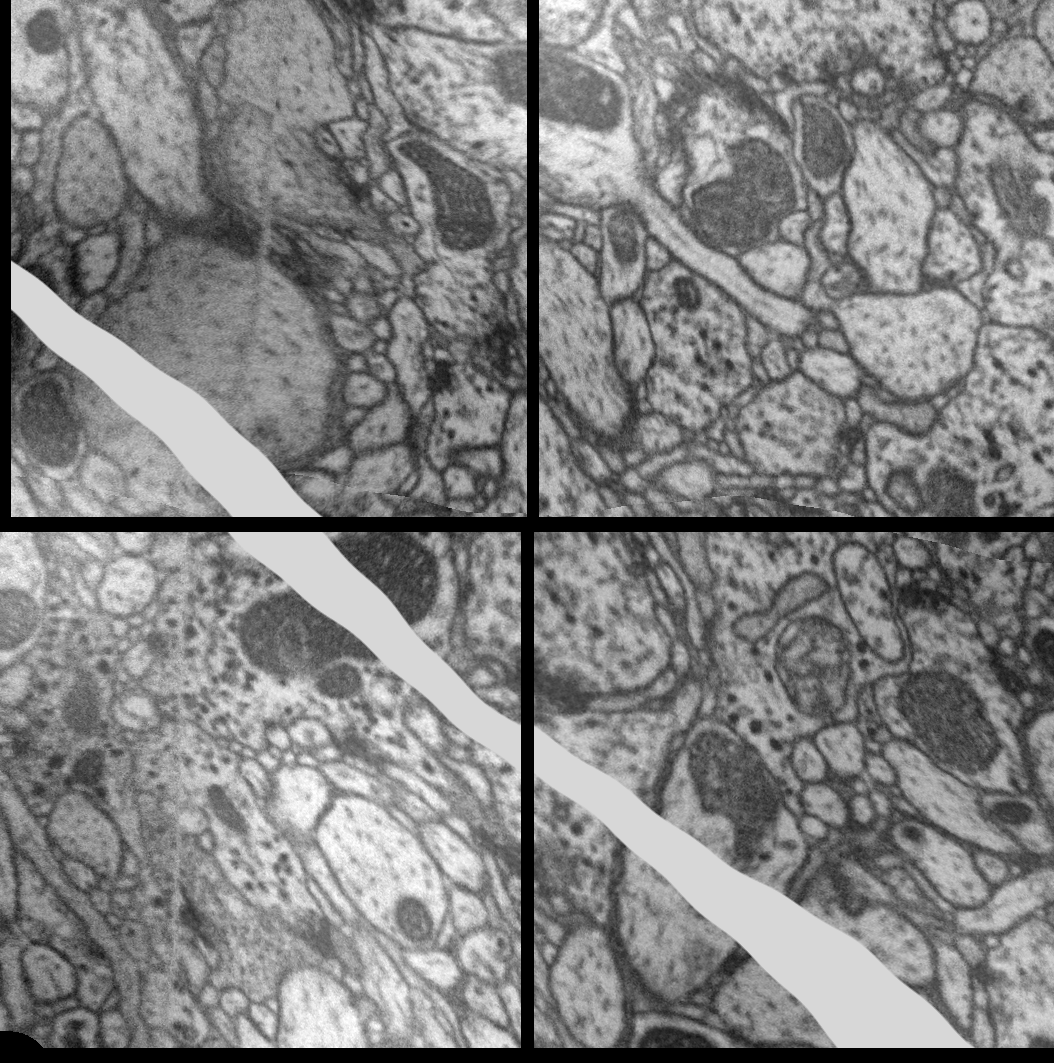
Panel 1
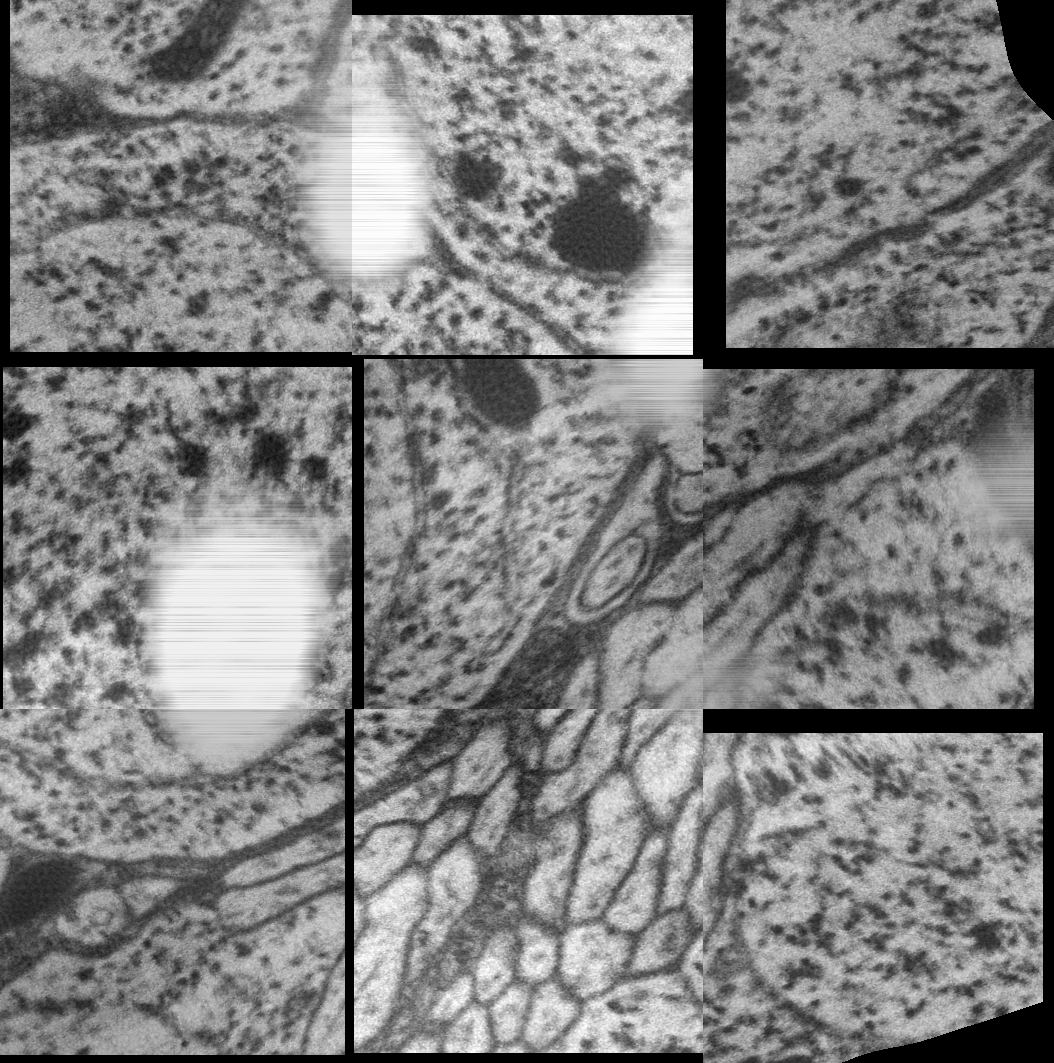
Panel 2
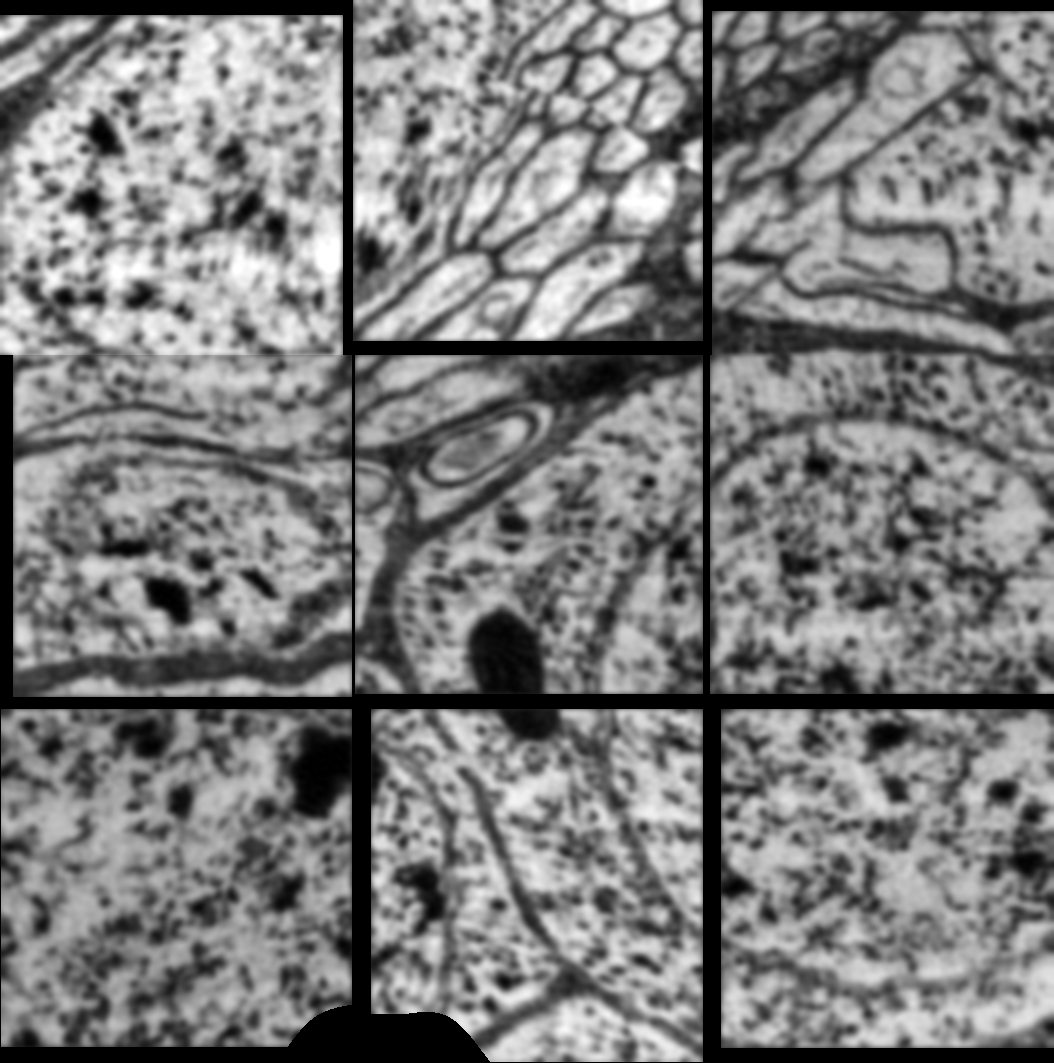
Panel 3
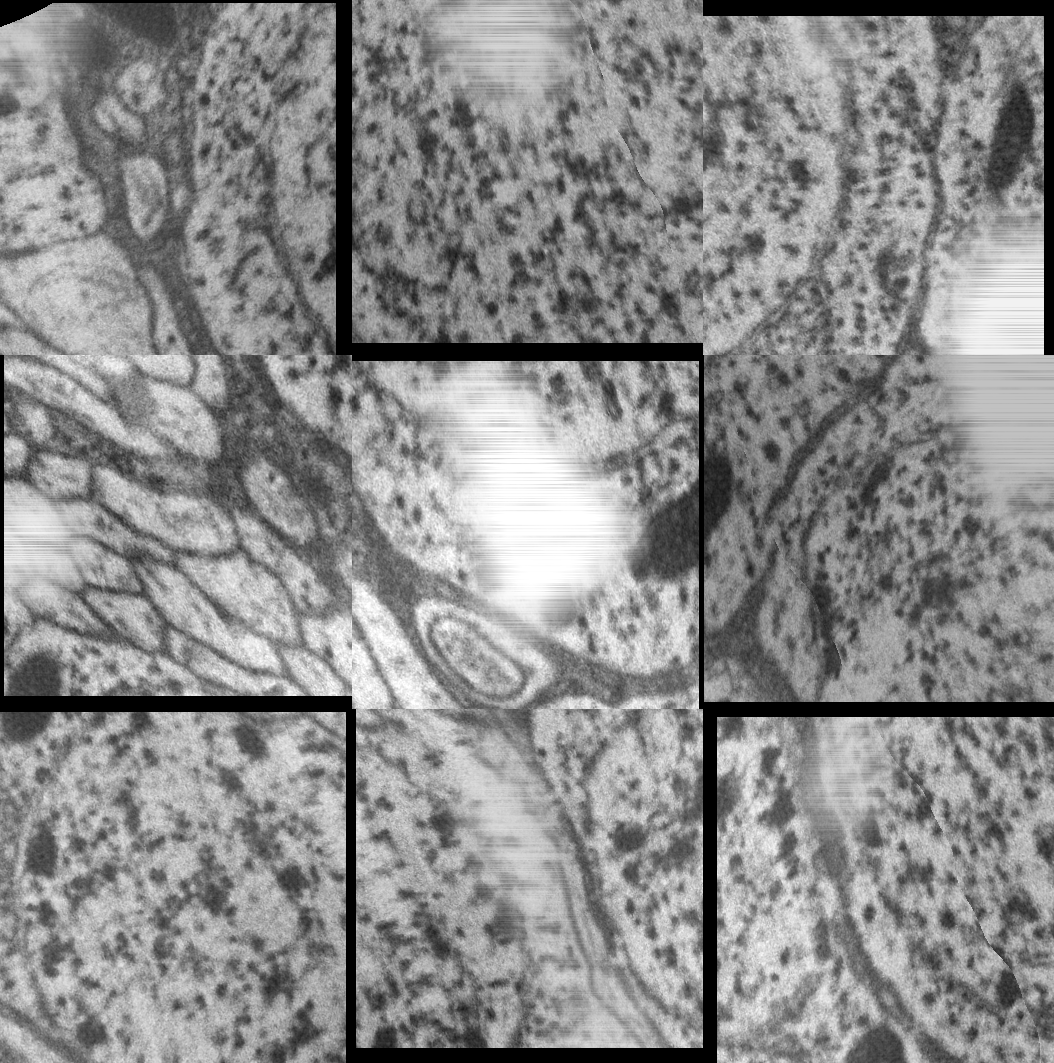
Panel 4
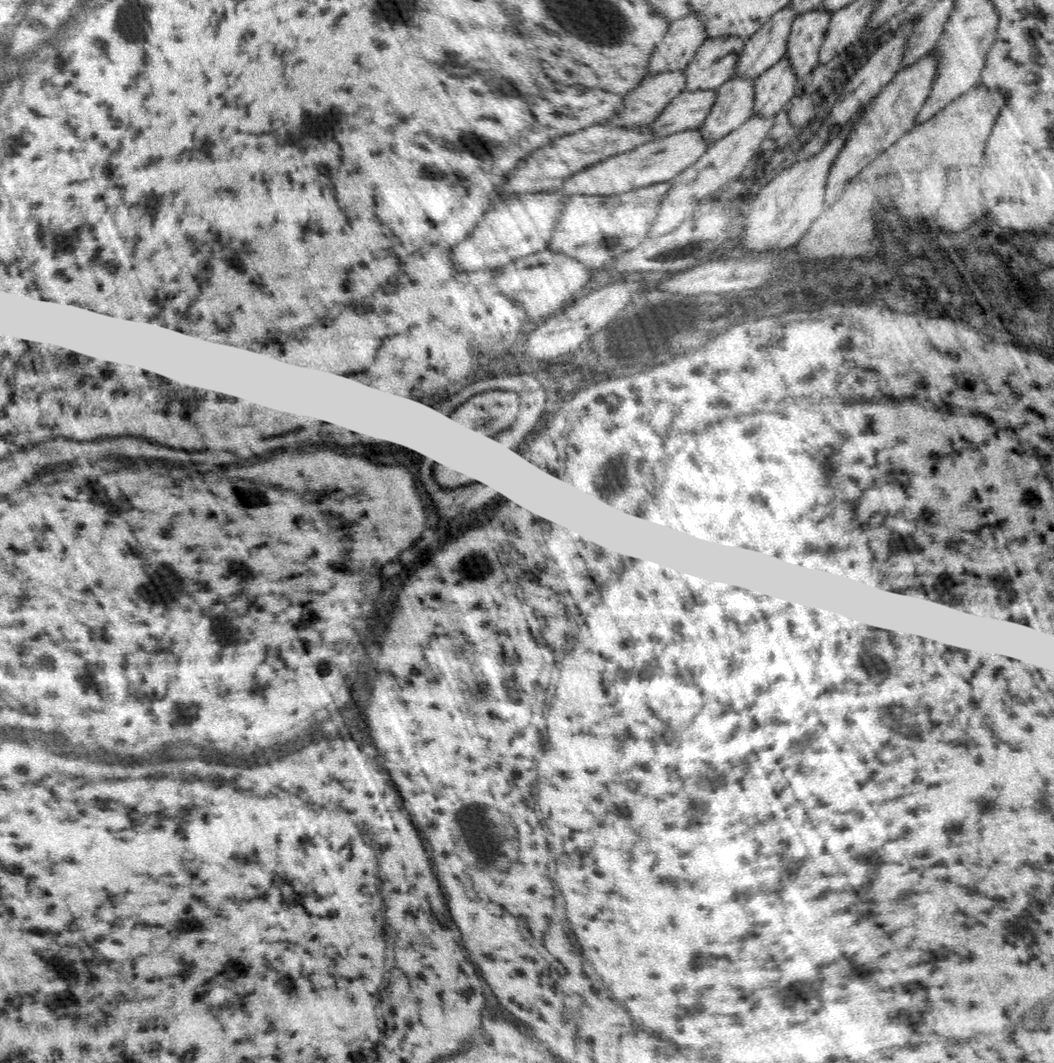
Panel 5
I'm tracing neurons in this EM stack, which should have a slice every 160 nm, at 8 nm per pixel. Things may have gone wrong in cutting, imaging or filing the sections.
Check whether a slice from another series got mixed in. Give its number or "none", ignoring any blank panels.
1

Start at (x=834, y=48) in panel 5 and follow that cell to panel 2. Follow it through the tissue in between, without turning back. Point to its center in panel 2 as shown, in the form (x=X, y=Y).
(x=494, y=969)

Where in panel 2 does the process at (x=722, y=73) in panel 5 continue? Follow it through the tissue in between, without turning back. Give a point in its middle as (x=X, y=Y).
(x=660, y=944)

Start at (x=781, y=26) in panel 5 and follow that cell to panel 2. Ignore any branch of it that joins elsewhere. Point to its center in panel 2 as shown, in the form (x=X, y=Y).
(x=593, y=953)

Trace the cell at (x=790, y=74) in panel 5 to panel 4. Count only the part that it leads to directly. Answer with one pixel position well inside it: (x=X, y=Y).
(x=57, y=476)

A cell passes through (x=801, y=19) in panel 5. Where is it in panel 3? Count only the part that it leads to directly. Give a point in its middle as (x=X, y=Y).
(x=695, y=56)

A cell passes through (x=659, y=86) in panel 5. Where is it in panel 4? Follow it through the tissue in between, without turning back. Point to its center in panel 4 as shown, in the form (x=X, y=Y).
(x=136, y=618)

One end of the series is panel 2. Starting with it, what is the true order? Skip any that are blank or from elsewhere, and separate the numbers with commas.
2, 3, 4, 5

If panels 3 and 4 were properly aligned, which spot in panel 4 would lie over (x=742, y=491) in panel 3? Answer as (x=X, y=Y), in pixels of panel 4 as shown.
(x=431, y=379)

